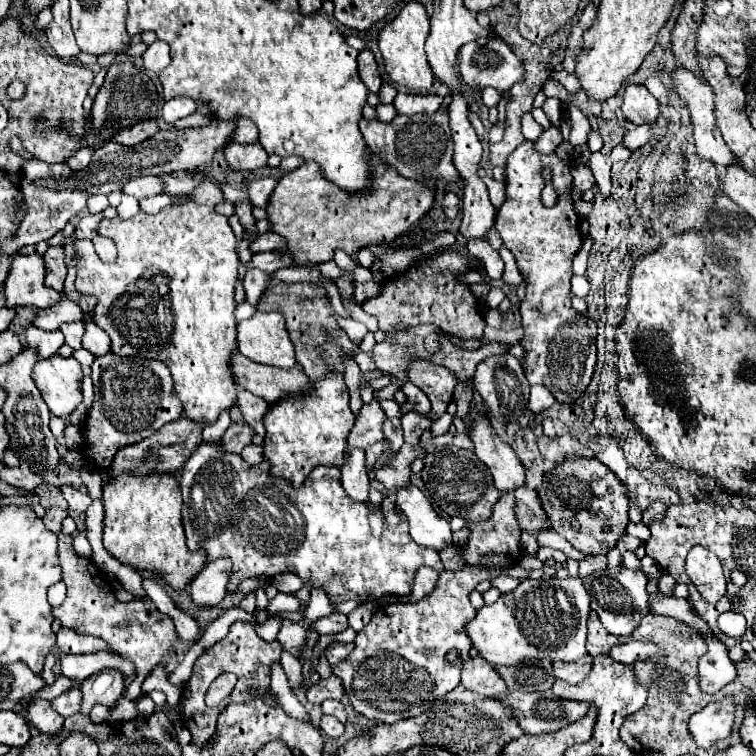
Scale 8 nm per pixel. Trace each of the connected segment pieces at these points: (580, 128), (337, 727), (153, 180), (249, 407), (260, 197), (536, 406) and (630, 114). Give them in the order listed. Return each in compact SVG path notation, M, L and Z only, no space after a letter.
M572 105L566 107L566 113L568 113L570 121L572 121L572 129L570 129L569 135L569 141L572 146L587 143L588 133L590 133L591 130L587 117L582 113L582 111L578 111L578 109L572 107Z
M324 715L324 717L322 717L320 729L322 729L328 737L340 737L340 735L344 733L344 725L342 725L338 719L330 717L330 715Z
M136 177L124 185L124 193L132 195L136 199L152 197L152 195L164 193L164 183L160 177Z
M238 389L238 407L240 407L246 423L256 431L256 435L264 435L262 419L268 413L270 405L262 397L256 397L250 391Z
M262 177L262 179L256 179L256 181L252 181L250 185L248 185L248 199L250 199L250 203L254 205L254 207L266 207L266 203L268 203L268 197L270 197L270 193L274 191L274 187L276 187L276 179L274 177Z
M534 385L530 391L530 401L528 401L530 411L536 415L536 413L540 413L552 405L554 405L554 395L550 395L550 391L546 391L546 387Z
M628 83L624 89L624 101L622 101L622 113L624 117L634 125L652 125L658 111L658 99L650 95L650 91L644 85Z

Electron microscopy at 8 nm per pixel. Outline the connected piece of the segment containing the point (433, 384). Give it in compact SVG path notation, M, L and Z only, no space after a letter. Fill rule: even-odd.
M426 361L412 363L408 369L408 377L418 389L422 389L428 395L432 403L430 419L438 419L440 415L444 415L446 407L452 401L452 391L458 385L456 377L448 369L436 367Z

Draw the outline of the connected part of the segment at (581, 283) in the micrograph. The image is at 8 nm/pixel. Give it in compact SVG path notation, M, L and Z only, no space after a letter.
M573 275L572 293L578 297L586 297L590 291L590 283L586 276Z

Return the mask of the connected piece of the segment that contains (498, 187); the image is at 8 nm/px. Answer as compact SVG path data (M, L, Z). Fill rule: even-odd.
M478 170L478 175L482 181L486 183L486 187L488 187L488 191L490 191L490 201L492 201L492 205L498 209L498 207L506 201L506 185L492 179L492 177L488 177L485 170Z

